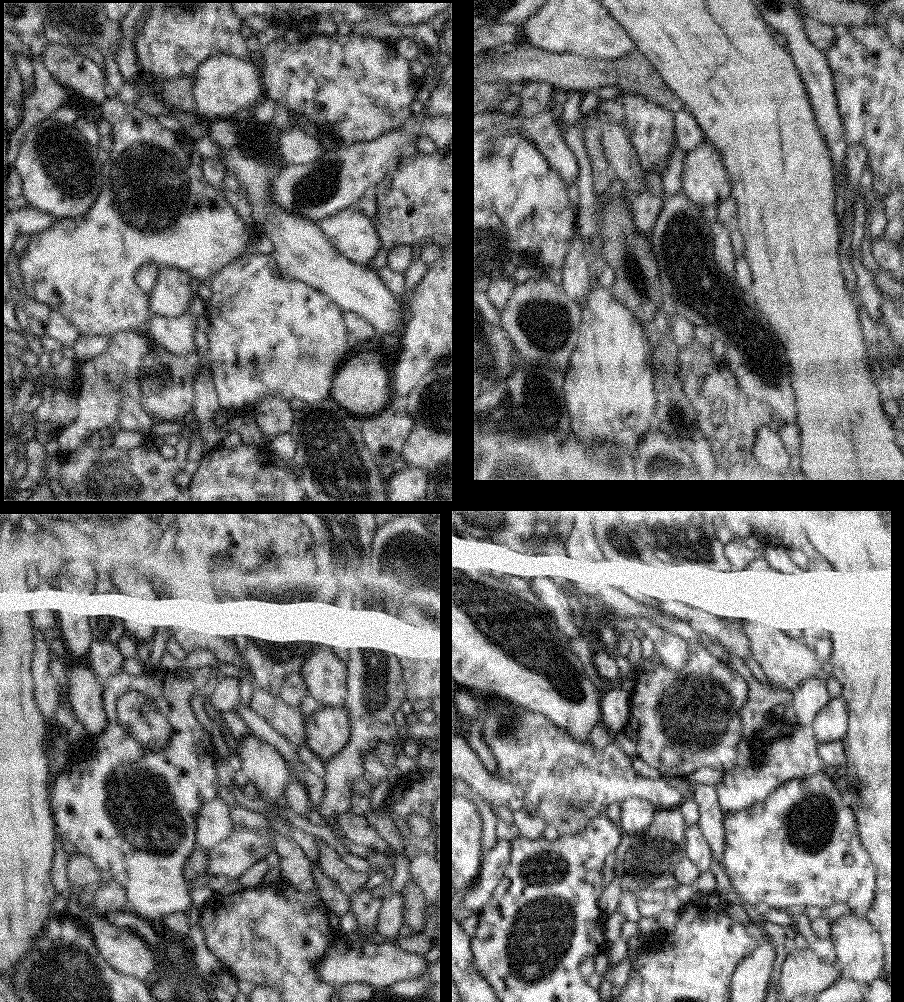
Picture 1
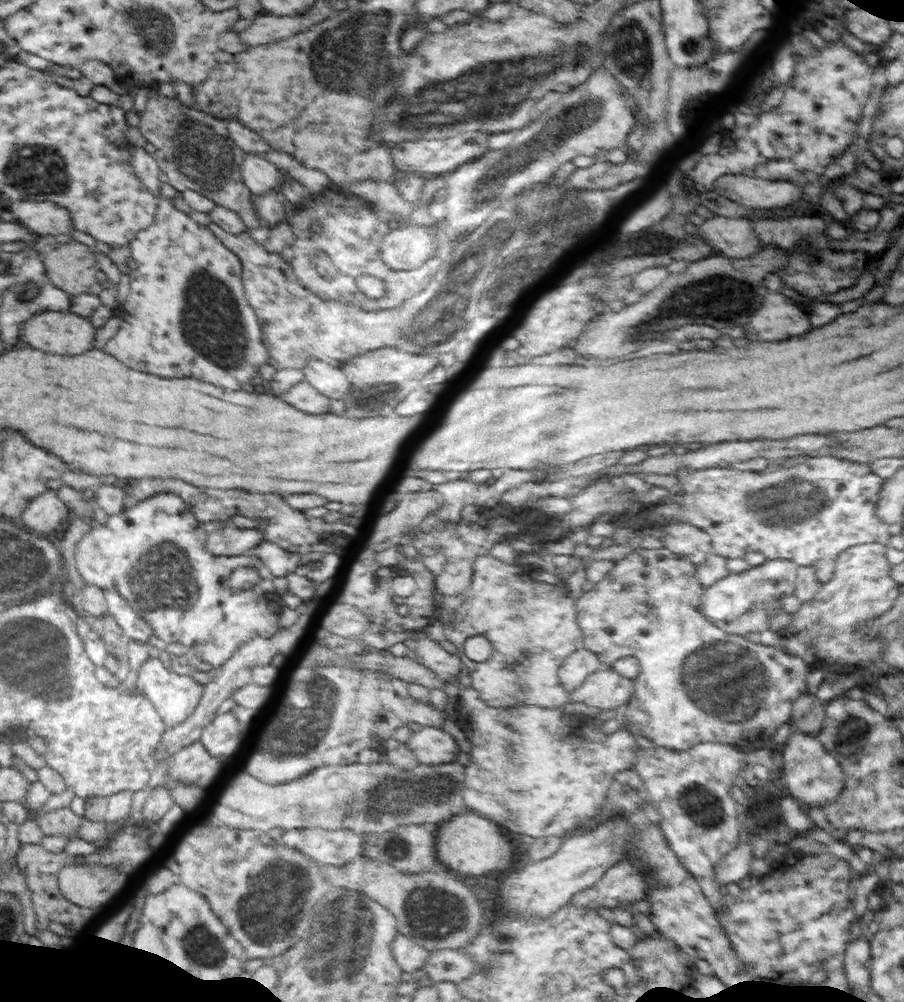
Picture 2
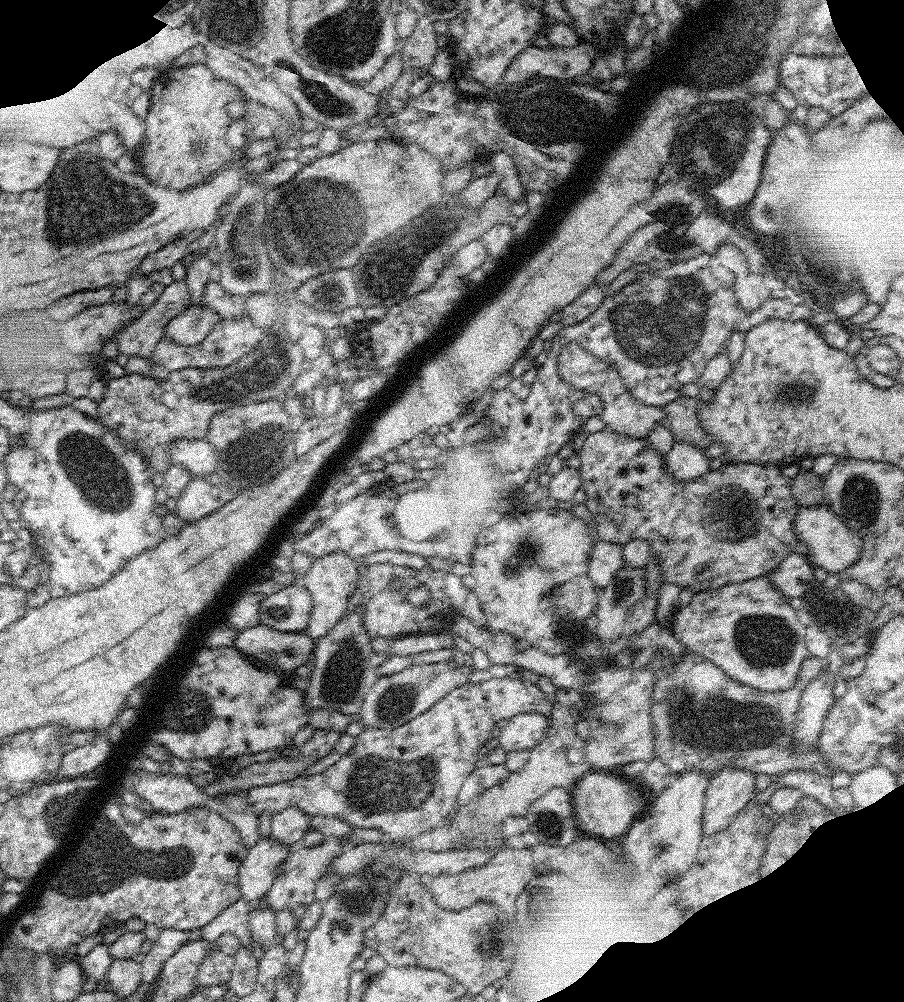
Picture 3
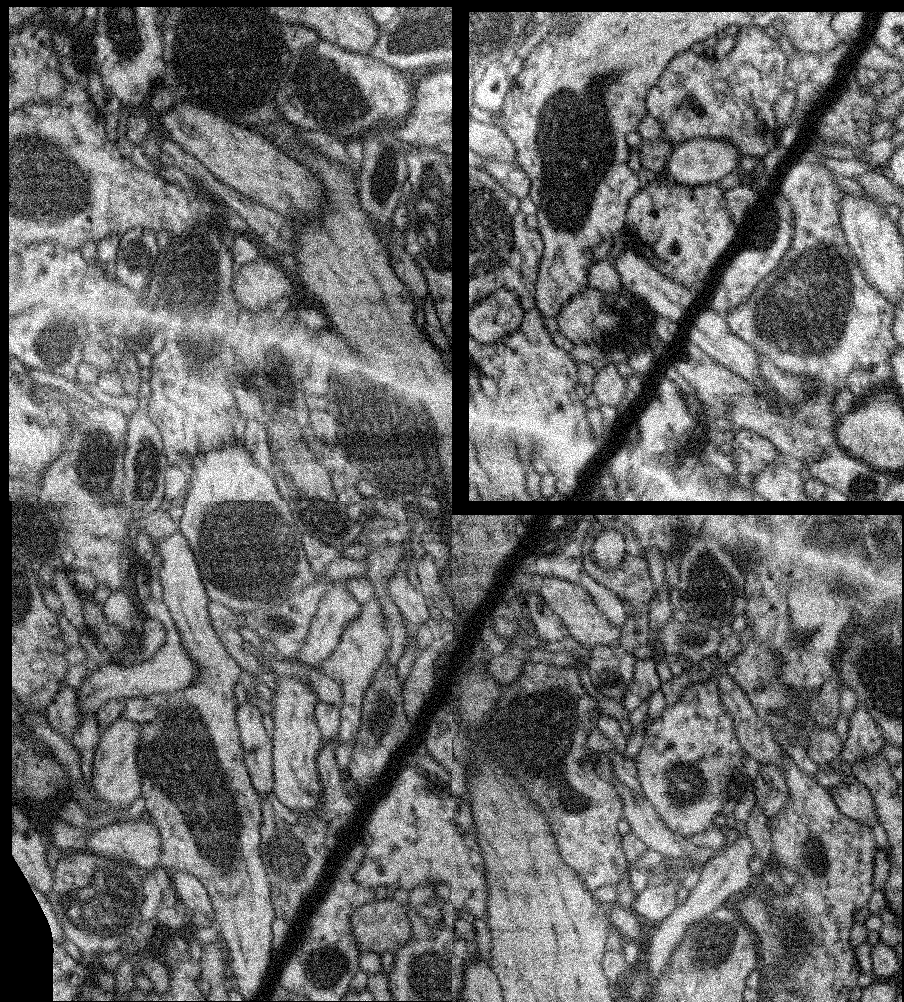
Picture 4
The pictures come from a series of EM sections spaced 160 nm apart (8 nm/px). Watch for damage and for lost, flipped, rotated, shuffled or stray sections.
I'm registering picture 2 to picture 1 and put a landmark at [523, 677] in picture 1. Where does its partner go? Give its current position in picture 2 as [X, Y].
[410, 86]

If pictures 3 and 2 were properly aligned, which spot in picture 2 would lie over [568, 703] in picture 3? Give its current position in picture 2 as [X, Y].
[478, 746]

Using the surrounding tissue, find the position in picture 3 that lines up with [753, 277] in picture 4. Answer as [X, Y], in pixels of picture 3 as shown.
[708, 651]

